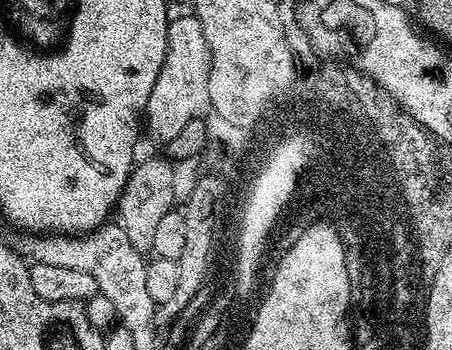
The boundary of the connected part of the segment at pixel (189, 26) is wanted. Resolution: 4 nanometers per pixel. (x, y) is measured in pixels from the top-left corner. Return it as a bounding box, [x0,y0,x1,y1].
[143,16,209,143]

